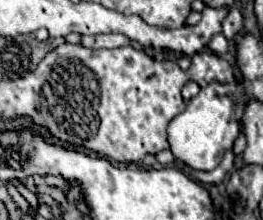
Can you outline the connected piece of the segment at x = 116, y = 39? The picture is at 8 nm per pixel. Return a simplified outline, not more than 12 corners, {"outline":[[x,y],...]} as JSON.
{"outline":[[123,34],[81,36],[85,48],[121,48],[131,40]]}

